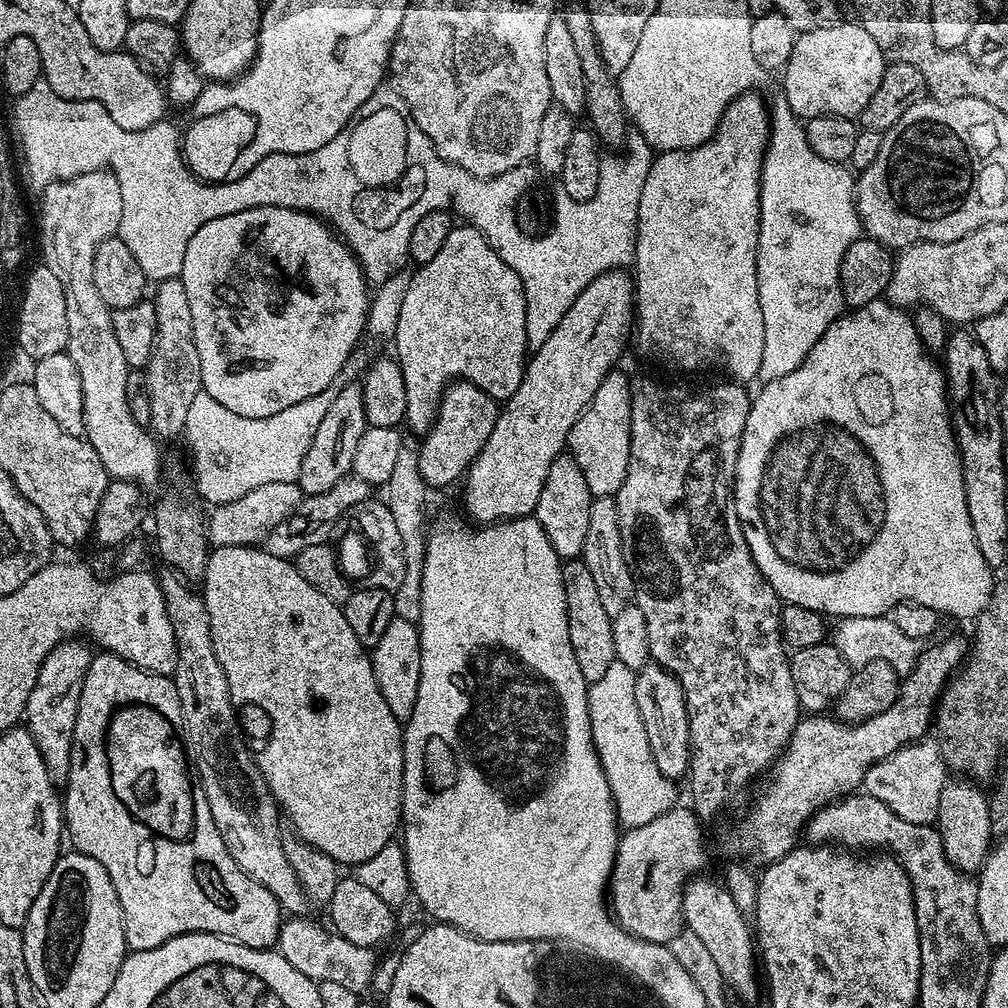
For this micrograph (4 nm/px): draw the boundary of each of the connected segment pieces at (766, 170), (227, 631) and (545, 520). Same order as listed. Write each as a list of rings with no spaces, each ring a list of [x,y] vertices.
[[[782,98],[770,108],[770,135],[767,155],[760,175],[760,233],[758,234],[758,298],[762,302],[764,341],[760,364],[761,381],[777,380],[794,370],[810,354],[810,350],[826,330],[845,311],[844,295],[840,289],[840,267],[846,250],[861,239],[861,224],[824,224],[824,216],[840,216],[840,188],[854,183],[854,176],[845,165],[826,162],[810,150],[804,124],[795,116]]]
[[[231,544],[221,548],[213,547],[208,553],[206,574],[202,585],[202,595],[206,614],[210,614],[210,638],[214,646],[214,654],[222,666],[222,674],[226,674],[226,682],[230,690],[233,705],[253,704],[268,715],[272,729],[268,732],[268,741],[255,753],[256,765],[262,770],[266,782],[270,786],[272,796],[286,817],[287,823],[310,846],[322,850],[330,858],[334,858],[341,866],[355,866],[366,862],[366,858],[374,858],[382,846],[393,843],[395,834],[402,824],[404,807],[404,734],[401,721],[390,714],[390,706],[386,706],[386,698],[382,698],[382,690],[378,690],[378,682],[374,678],[372,658],[369,649],[358,642],[358,634],[350,630],[350,622],[346,622],[344,609],[339,604],[330,602],[326,594],[318,594],[302,574],[298,574],[292,560],[283,560],[270,554],[260,546]]]
[[[561,454],[554,458],[554,462],[550,462],[546,486],[542,486],[542,494],[538,494],[534,518],[542,526],[542,530],[546,530],[546,538],[550,538],[550,546],[554,546],[561,561],[577,559],[583,553],[593,499],[590,486],[586,486],[586,478],[582,478],[582,470],[578,470],[578,462],[574,462],[571,454]]]

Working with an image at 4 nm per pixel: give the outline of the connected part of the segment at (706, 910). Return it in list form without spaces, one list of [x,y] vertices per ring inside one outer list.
[[[693,878],[684,886],[684,924],[687,931],[698,934],[698,938],[706,942],[718,970],[722,970],[725,985],[735,995],[737,992],[740,996],[752,996],[762,988],[761,981],[760,984],[756,981],[758,945],[754,939],[753,925],[749,917],[738,910],[723,883],[700,879],[704,878]]]

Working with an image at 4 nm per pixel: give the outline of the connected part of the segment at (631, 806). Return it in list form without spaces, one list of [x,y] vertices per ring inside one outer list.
[[[616,660],[606,669],[606,675],[598,678],[598,682],[591,684],[588,689],[592,741],[610,782],[617,821],[625,829],[646,826],[646,822],[654,822],[656,816],[670,811],[677,803],[677,785],[664,777],[654,762],[654,754],[650,754],[646,726],[642,726],[638,702],[634,702],[635,681],[636,673]]]

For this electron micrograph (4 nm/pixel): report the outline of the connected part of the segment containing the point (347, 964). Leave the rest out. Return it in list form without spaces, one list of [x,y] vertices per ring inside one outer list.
[[[296,914],[281,923],[280,937],[275,943],[280,956],[286,958],[286,962],[290,962],[294,970],[306,974],[306,978],[317,982],[335,982],[346,986],[346,990],[364,994],[376,976],[377,953],[371,948],[354,946],[354,942],[346,942],[346,938],[342,938],[335,930],[329,930],[327,927],[324,929],[304,919],[308,918]]]

